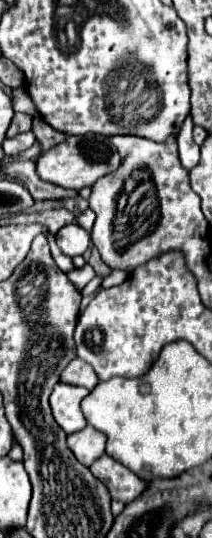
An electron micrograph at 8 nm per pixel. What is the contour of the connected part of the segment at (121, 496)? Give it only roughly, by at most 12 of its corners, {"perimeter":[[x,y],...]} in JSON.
{"perimeter":[[108,455],[90,471],[110,491],[110,499],[134,501],[148,487]]}

